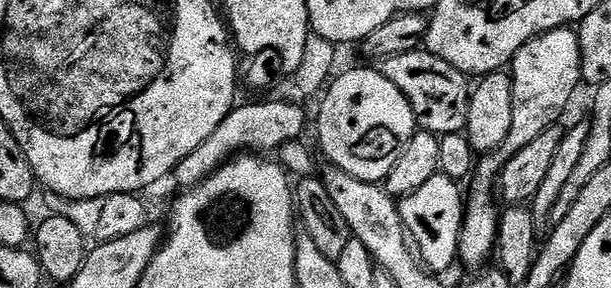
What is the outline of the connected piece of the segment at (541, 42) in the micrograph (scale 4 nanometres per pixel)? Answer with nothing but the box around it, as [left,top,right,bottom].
[458,27,582,270]

